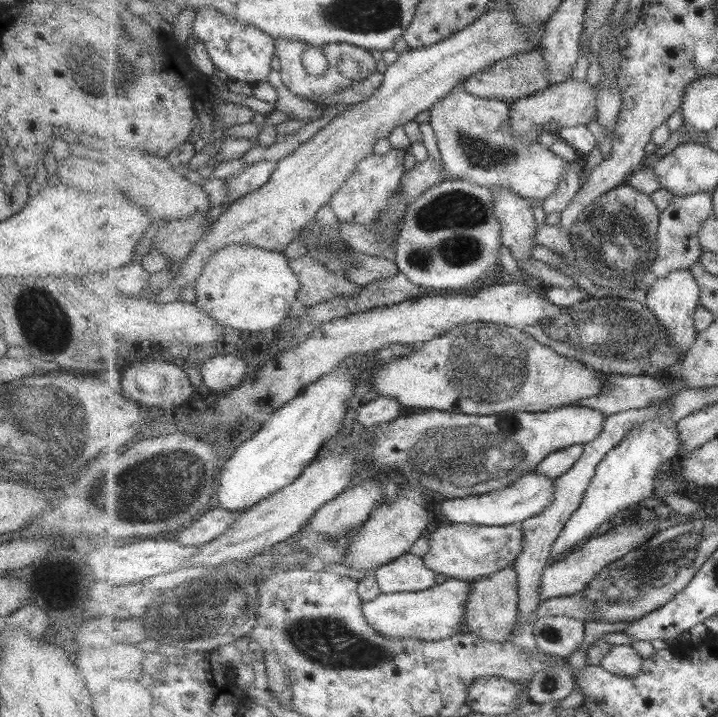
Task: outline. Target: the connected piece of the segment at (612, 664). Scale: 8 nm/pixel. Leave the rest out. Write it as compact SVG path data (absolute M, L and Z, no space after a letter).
M614 645L600 666L617 676L635 678L643 670L643 658L631 645Z

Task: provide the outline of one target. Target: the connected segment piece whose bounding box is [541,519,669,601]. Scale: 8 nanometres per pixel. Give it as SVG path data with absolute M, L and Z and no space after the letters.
M655 519L648 521L641 526L638 524L625 524L619 528L613 528L606 533L587 540L579 550L567 555L559 562L549 565L544 570L541 581L542 599L549 600L557 597L570 597L580 594L589 584L591 584L600 572L608 568L609 565L621 560L626 554L633 552L643 546L648 540L652 540L657 533L669 525L668 520Z

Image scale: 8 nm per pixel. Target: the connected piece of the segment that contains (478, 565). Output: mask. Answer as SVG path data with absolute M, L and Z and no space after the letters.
M442 523L428 536L429 551L423 558L426 565L437 574L466 582L479 581L516 564L524 551L524 535L525 530L521 525L479 526Z

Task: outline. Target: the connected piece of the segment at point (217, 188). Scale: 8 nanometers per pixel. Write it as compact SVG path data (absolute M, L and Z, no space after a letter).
M258 161L248 165L241 174L225 181L213 176L203 179L201 175L197 174L197 171L191 174L191 180L197 182L205 189L205 192L209 193L212 206L225 204L226 207L231 208L232 202L266 186L277 167L278 162Z

